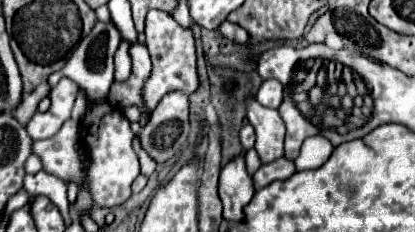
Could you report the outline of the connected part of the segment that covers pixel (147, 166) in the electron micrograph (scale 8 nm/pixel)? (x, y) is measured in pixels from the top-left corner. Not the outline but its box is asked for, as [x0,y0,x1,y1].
[134,134,156,176]

